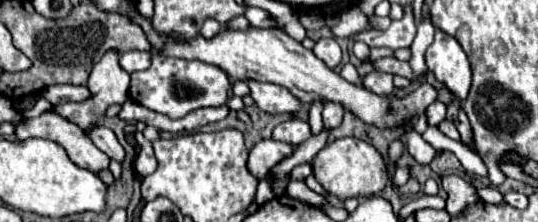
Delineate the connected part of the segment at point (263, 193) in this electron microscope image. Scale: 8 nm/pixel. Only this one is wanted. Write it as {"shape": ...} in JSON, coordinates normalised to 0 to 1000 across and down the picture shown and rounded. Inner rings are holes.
{"shape":[[[506,626],[483,635],[468,662],[465,698],[461,698],[461,770],[480,806],[480,869],[476,869],[476,914],[491,923],[494,905],[502,905],[509,878],[502,869],[502,842],[494,824],[494,779],[532,698],[539,698],[546,680],[543,653],[535,644],[513,644]]]}

